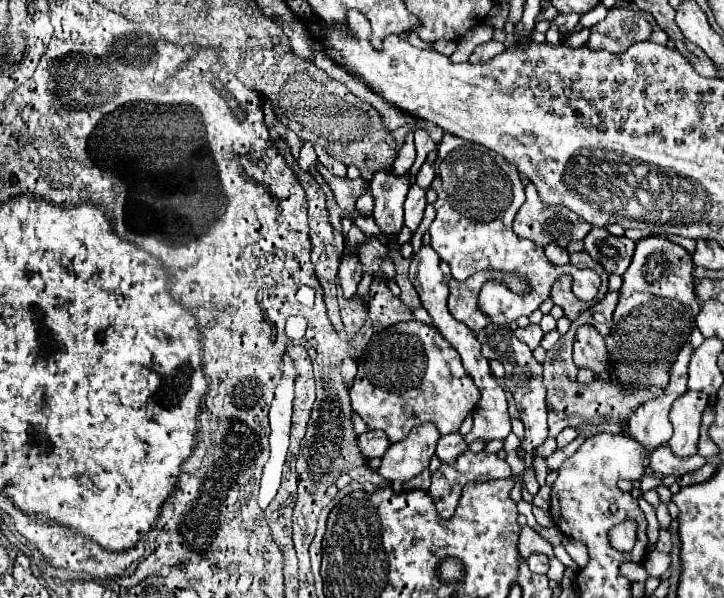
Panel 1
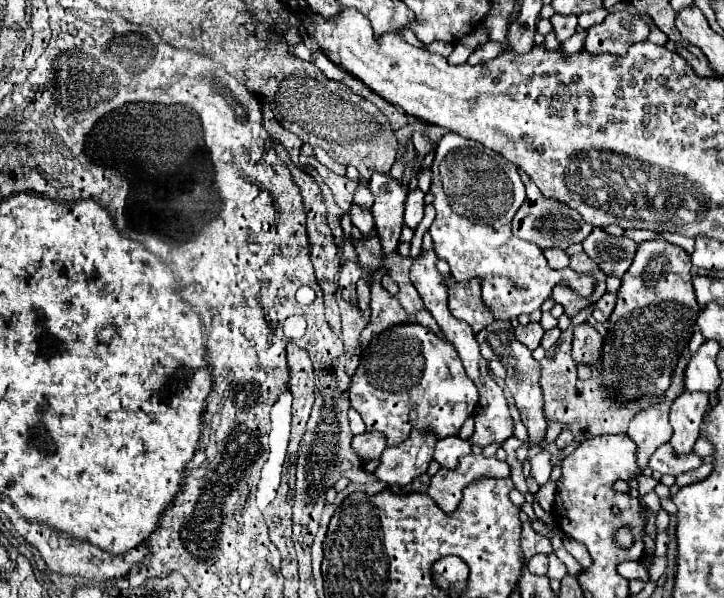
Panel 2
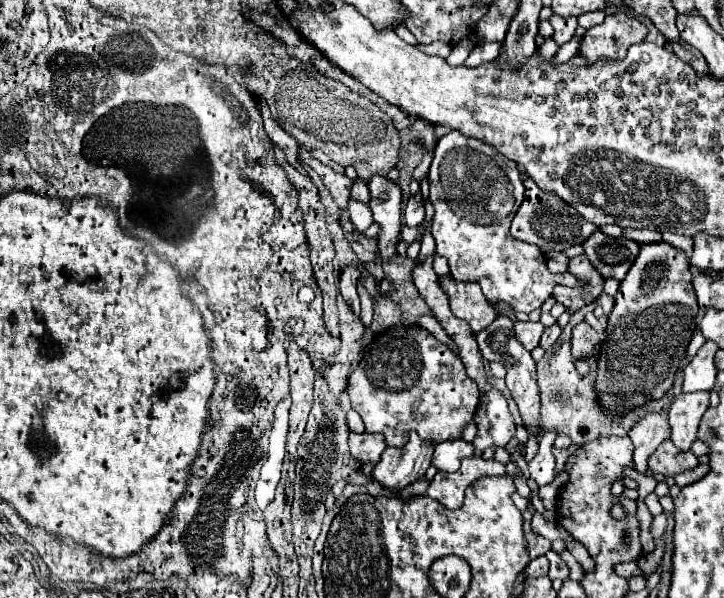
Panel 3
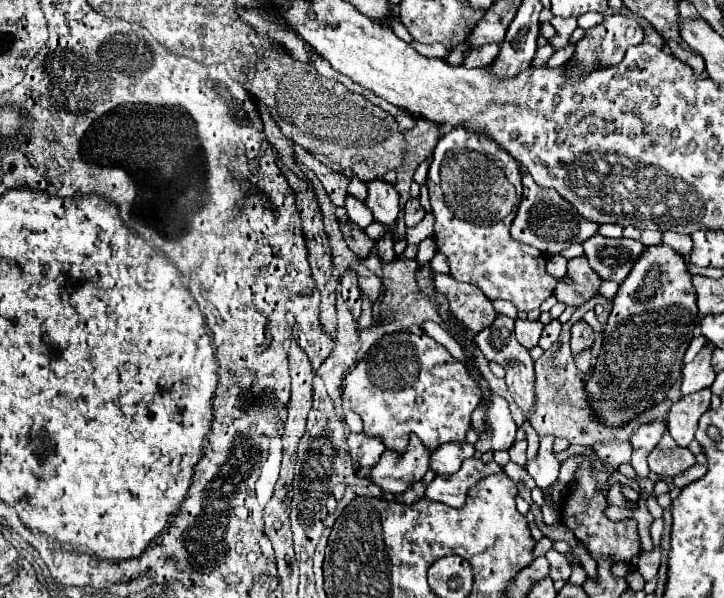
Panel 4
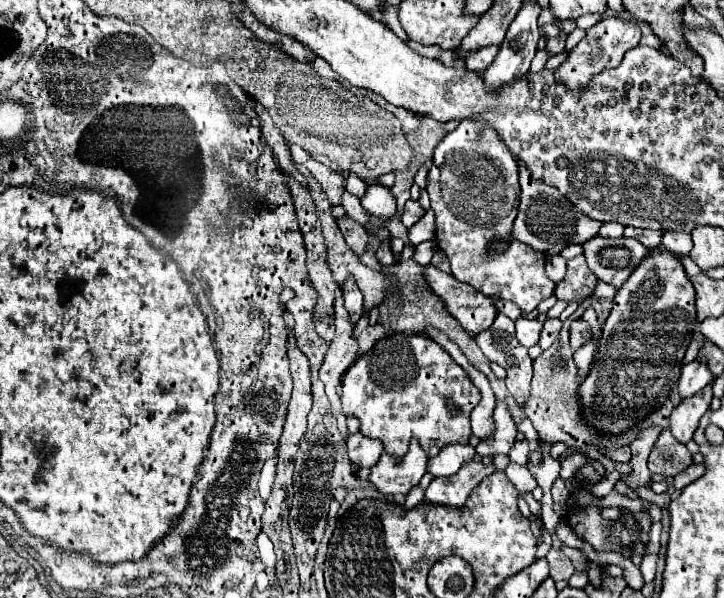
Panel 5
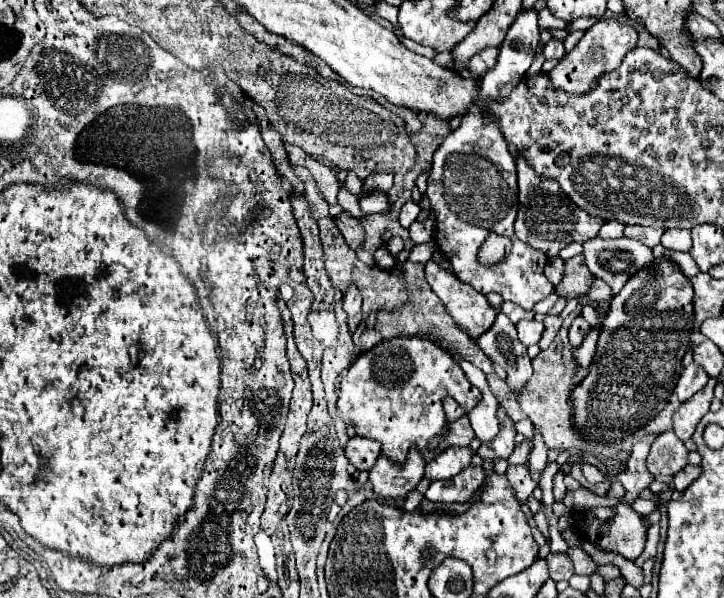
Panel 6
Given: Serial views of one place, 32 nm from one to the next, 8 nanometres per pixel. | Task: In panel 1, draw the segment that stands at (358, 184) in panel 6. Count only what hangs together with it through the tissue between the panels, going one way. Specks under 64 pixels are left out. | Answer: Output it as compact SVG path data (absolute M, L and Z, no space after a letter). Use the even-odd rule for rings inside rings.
M368 190L368 192L364 192L364 196L360 198L360 202L356 202L356 208L358 208L360 216L364 216L364 218L372 216L372 208L374 208L374 198L372 198L370 190Z

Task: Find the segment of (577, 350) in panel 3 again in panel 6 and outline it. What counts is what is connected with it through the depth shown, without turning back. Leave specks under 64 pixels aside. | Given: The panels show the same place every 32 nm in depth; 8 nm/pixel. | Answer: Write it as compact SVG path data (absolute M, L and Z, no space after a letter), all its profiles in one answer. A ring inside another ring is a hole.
M582 316L572 320L572 326L570 326L570 344L572 344L572 348L578 348L582 344L588 330L590 330L590 324Z

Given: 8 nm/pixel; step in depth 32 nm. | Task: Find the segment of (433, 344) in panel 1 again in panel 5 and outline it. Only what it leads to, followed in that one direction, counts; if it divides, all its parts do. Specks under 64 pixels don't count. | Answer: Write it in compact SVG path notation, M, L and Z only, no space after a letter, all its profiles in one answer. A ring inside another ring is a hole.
M392 334L378 340L342 378L344 414L354 414L362 422L360 432L368 438L382 440L384 450L396 456L408 452L412 436L420 440L420 446L430 456L436 456L446 444L468 444L468 436L472 434L470 412L480 398L480 390L472 384L468 372L426 334ZM448 402L454 404L454 410L448 410Z

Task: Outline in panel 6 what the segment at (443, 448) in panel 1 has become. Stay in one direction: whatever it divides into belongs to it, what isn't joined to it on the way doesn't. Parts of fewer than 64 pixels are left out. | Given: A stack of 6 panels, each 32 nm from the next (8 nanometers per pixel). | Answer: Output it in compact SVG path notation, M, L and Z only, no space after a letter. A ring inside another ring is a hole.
M470 446L446 448L444 452L440 452L434 460L426 464L426 476L430 480L448 480L454 474L458 474L462 468L466 468L472 456L474 456L474 450Z

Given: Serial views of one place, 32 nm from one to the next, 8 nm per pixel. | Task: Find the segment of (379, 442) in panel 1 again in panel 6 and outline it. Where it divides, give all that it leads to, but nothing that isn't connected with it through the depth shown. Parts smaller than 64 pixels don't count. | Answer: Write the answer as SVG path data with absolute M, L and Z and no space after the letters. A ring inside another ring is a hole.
M352 436L346 444L348 460L356 470L370 470L376 464L380 452L382 452L382 446L378 442L366 440L360 436Z

